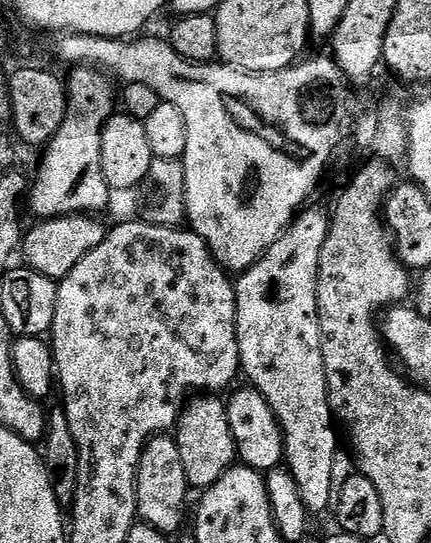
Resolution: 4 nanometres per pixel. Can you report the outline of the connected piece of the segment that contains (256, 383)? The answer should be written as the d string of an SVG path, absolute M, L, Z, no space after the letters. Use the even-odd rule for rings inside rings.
M306 209L295 218L294 222L286 228L284 234L273 243L273 245L264 252L264 254L257 259L257 261L248 268L248 270L241 272L237 276L234 283L234 320L236 321L236 337L238 338L238 348L240 349L240 361L238 366L241 374L246 375L245 382L268 401L268 405L272 409L272 413L278 418L278 425L282 430L282 454L284 456L284 466L289 471L296 485L298 486L298 493L302 498L302 504L306 506L307 512L314 513L314 511L322 511L331 506L329 501L329 493L333 491L333 462L340 453L338 447L338 435L334 432L336 428L336 420L333 411L330 410L330 397L326 385L326 370L324 369L324 353L322 352L322 326L320 325L320 317L318 316L318 266L320 265L320 253L322 246L326 240L326 233L330 230L329 218L324 214L321 215L318 211L310 211Z

